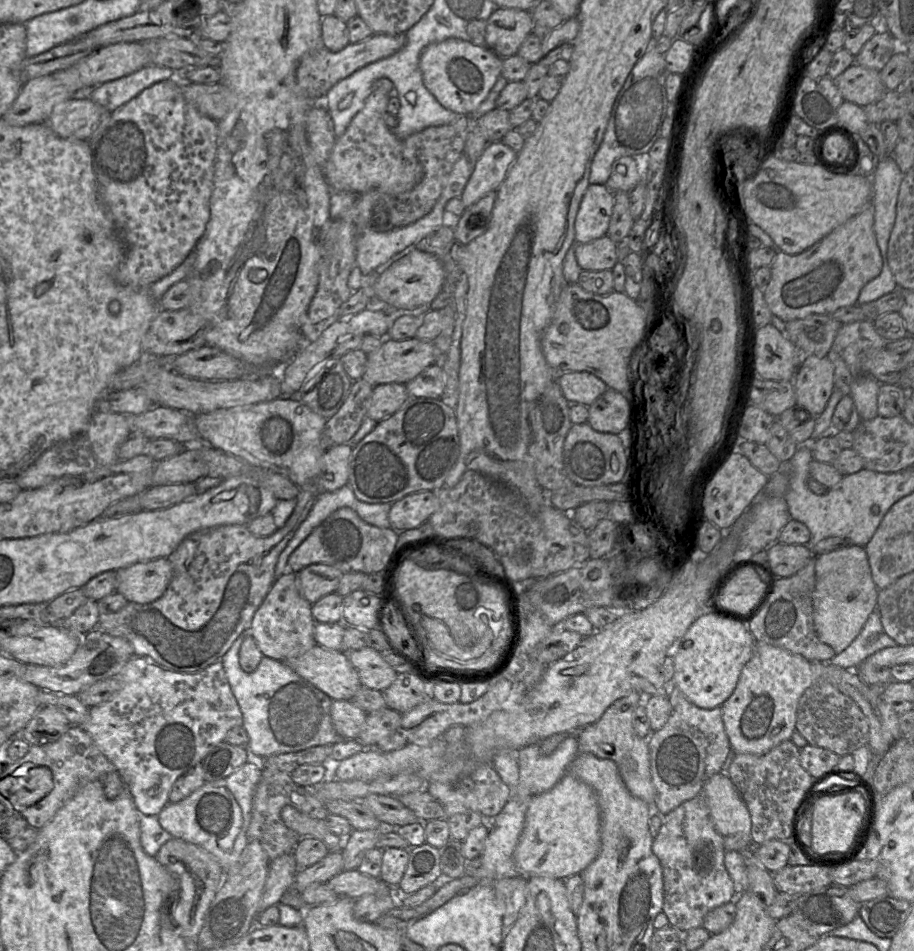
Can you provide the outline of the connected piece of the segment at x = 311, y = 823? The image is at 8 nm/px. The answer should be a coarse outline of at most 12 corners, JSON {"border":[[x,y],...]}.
{"border":[[284,806],[283,823],[300,837],[321,840],[342,851],[343,840],[323,820]]}

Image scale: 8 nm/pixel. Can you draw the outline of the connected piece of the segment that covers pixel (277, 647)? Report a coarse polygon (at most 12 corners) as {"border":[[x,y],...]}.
{"border":[[296,573],[274,581],[250,635],[287,661],[316,645],[312,604]]}

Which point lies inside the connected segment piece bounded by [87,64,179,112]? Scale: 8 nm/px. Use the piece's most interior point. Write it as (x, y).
(111, 95)

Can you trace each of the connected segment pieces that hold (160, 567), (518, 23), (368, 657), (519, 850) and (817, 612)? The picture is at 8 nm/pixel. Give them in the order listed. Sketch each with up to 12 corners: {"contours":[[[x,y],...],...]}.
{"contours":[[[166,558],[117,570],[116,592],[148,604],[172,579]],[[496,8],[486,47],[516,55],[533,26],[530,11]],[[371,647],[347,654],[362,687],[384,691],[398,676]],[[566,772],[531,799],[513,857],[566,880],[599,850],[600,809]],[[864,547],[816,556],[814,629],[836,654],[876,610]]]}

